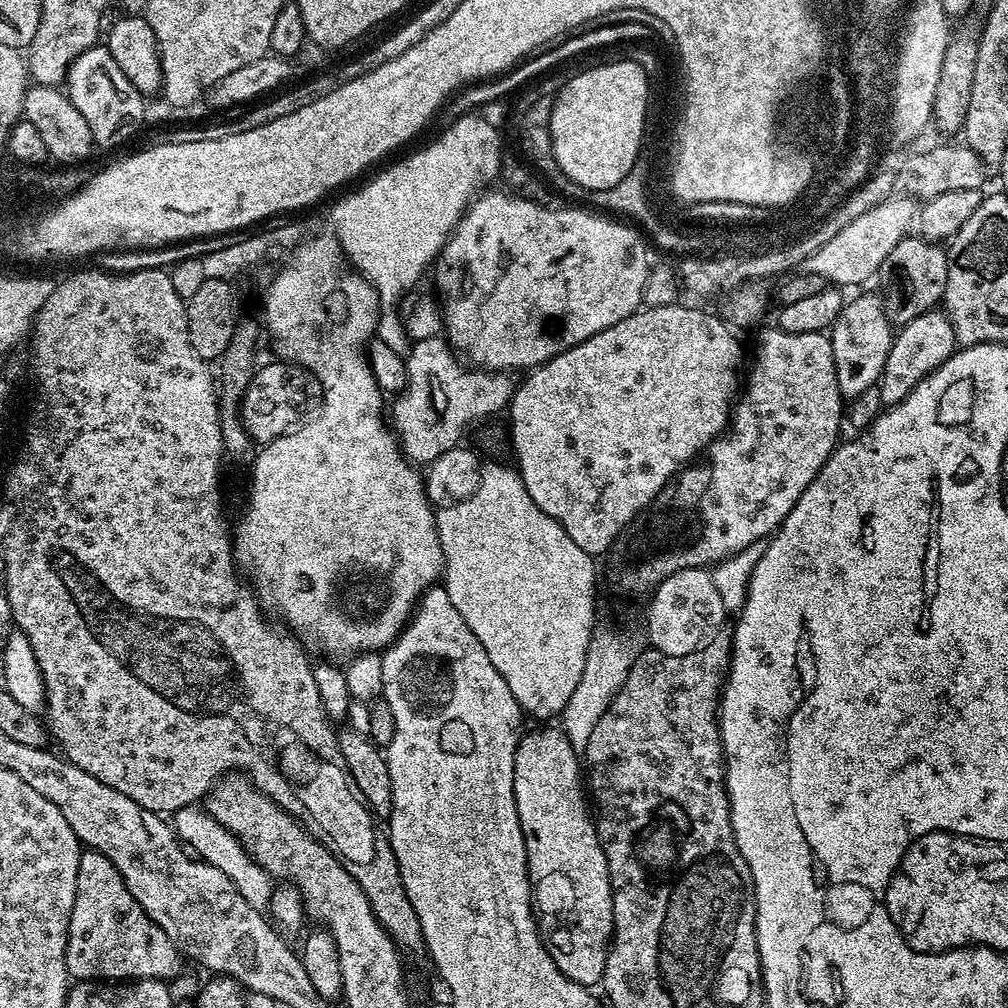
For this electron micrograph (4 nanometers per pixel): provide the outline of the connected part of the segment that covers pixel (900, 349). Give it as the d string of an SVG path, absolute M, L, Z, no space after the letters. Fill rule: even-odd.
M933 310L914 318L893 335L890 354L878 381L880 403L884 406L899 404L910 390L918 386L938 366L942 366L957 351L956 335L943 311Z

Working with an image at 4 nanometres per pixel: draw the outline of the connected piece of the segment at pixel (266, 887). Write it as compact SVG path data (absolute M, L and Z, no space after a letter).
M193 806L180 808L175 812L174 831L177 837L205 864L222 870L222 874L226 874L226 878L234 882L238 894L242 894L242 898L246 898L250 906L261 910L267 909L272 903L273 877L269 876L268 871L241 846L240 839L234 832L218 823L207 811L199 812L198 809L199 807Z

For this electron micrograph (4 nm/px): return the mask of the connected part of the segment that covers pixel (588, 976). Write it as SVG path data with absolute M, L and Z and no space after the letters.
M559 727L540 728L537 732L525 731L521 735L520 744L516 747L516 753L514 754L514 802L518 810L518 822L522 826L522 834L524 835L526 858L528 859L528 879L532 882L534 908L538 913L538 927L552 953L554 962L558 966L558 970L562 970L574 982L585 986L599 985L604 979L606 958L614 935L612 926L612 879L608 873L608 863L606 862L604 848L600 844L600 836L596 832L596 820L593 813L592 816L588 813L590 800L586 795L585 781L582 779L581 757L578 755L578 749L568 741L567 734Z

